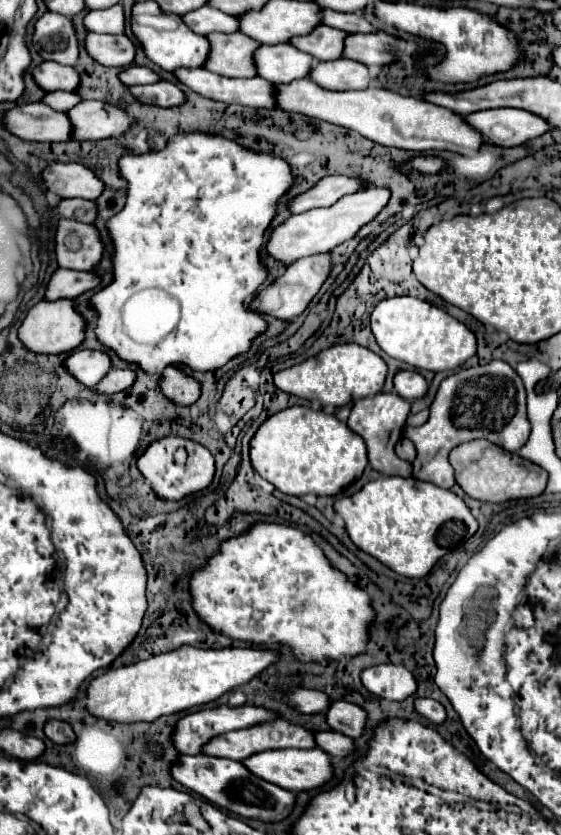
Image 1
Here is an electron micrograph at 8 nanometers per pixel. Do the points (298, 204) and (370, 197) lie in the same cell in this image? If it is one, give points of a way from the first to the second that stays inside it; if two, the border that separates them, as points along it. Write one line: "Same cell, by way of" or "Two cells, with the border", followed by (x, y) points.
Two cells, with the border (292, 215), (315, 208), (332, 206), (337, 200), (349, 194), (357, 193), (368, 185)

